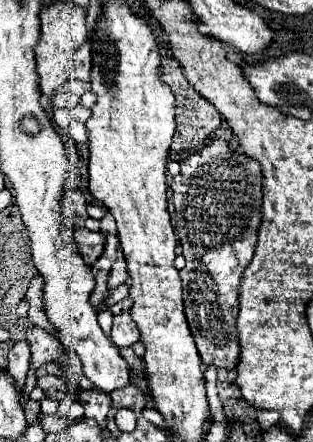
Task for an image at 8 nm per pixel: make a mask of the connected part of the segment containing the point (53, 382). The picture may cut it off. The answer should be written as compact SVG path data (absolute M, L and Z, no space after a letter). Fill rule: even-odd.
M44 376L44 378L38 378L38 386L44 390L44 394L48 396L48 398L52 398L52 400L64 400L64 396L66 396L66 382L62 380L62 378L58 378L58 376Z

